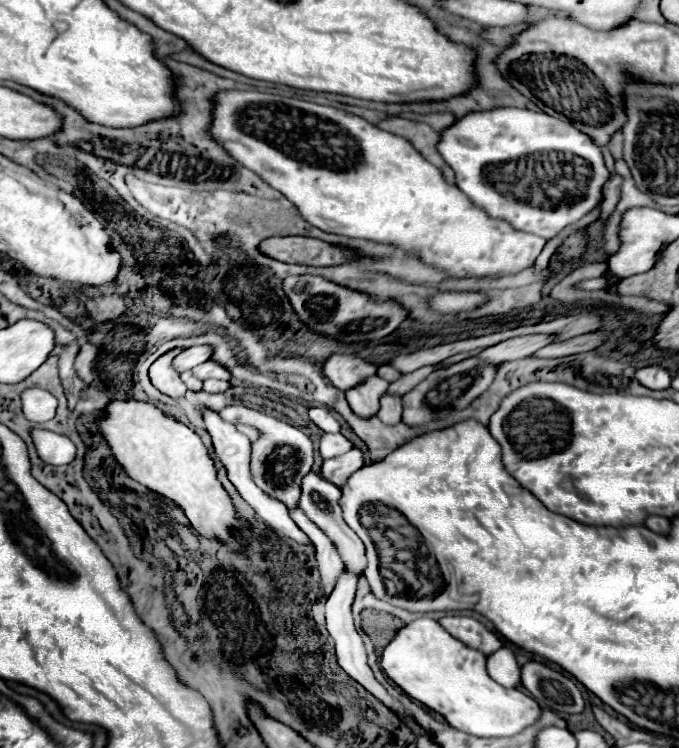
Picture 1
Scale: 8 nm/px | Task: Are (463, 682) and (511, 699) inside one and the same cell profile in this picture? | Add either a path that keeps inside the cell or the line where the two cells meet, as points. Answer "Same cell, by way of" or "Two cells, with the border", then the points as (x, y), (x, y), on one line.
Same cell, by way of (501, 700)

